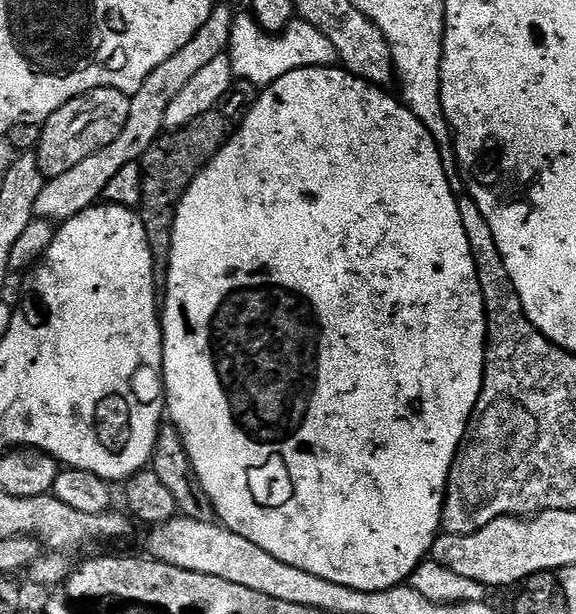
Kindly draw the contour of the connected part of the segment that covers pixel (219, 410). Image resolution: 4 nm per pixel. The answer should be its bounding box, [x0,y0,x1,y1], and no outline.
[159,66,489,592]

